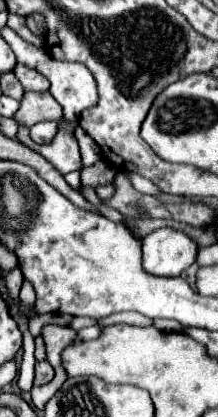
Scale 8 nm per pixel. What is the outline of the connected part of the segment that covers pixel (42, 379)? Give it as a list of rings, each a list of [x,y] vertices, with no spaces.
[[[38,361],[36,363],[36,379],[34,379],[34,383],[36,385],[44,385],[44,383],[52,381],[52,377],[54,377],[52,365],[48,361]]]

